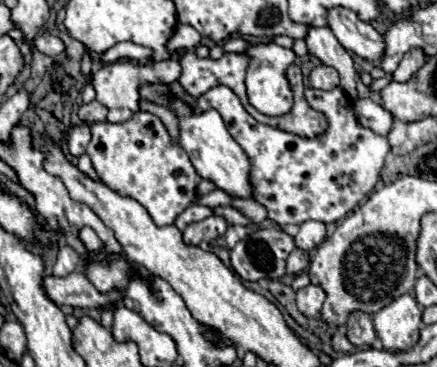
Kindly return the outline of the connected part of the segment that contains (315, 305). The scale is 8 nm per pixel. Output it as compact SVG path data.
M308 285L300 291L296 291L296 305L300 309L302 315L306 317L316 317L322 309L322 303L324 303L324 291L322 287L316 287L316 285Z

